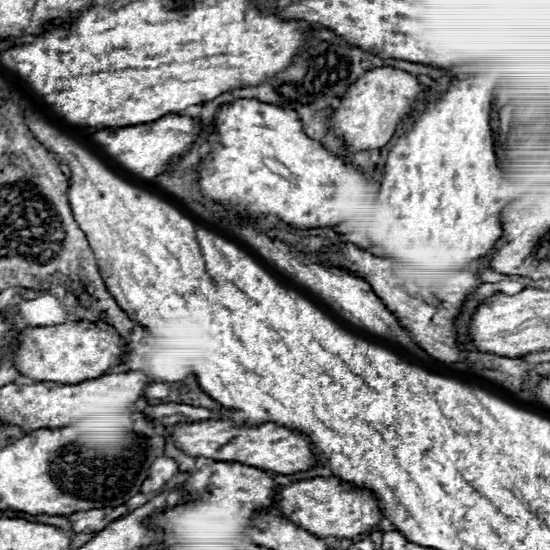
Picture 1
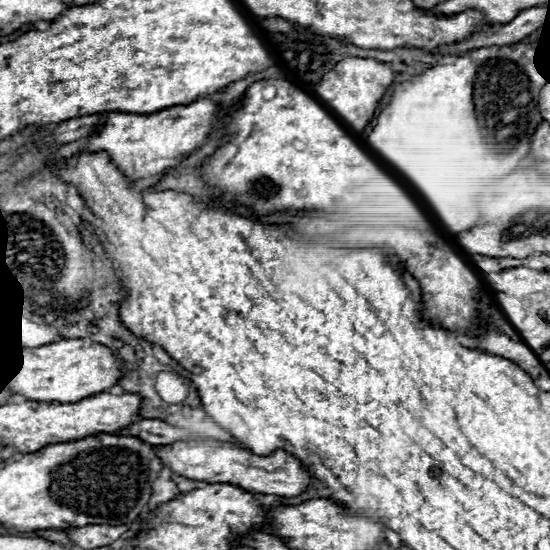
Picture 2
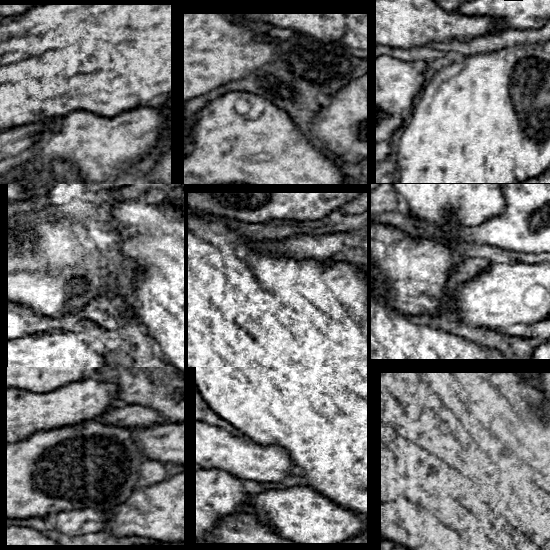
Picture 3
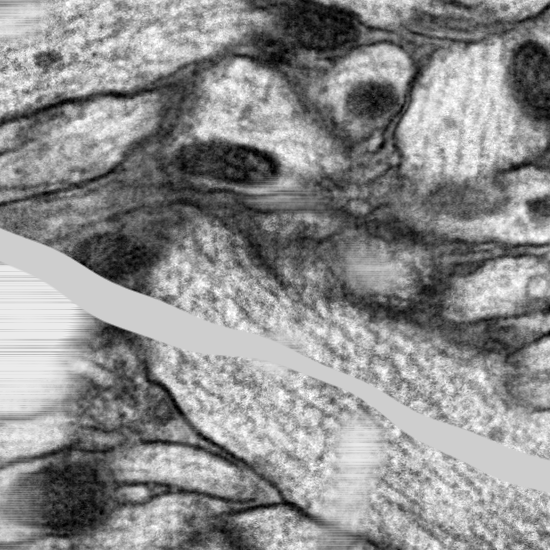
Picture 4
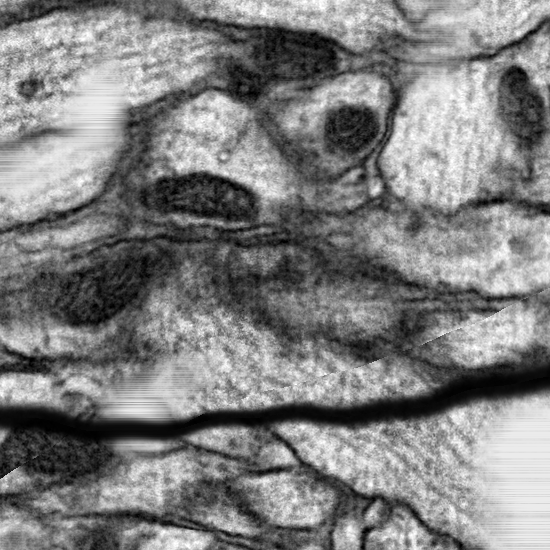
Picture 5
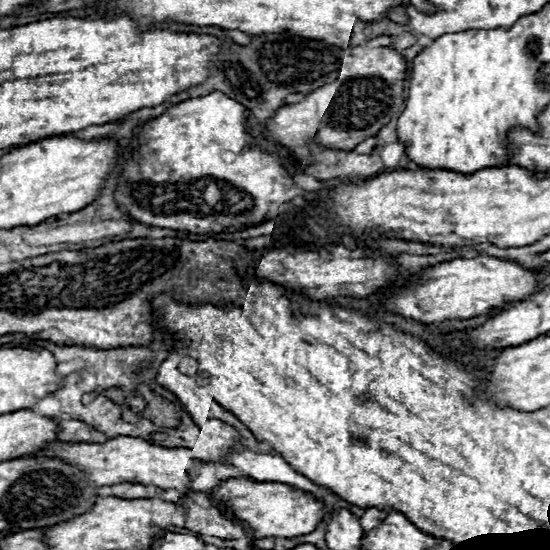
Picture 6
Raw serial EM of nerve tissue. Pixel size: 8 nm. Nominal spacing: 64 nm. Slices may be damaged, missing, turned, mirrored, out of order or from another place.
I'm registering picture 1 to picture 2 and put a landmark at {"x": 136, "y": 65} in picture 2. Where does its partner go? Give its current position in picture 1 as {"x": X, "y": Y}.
{"x": 103, "y": 83}

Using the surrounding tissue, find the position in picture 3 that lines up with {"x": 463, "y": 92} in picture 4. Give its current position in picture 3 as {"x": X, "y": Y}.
{"x": 466, "y": 104}

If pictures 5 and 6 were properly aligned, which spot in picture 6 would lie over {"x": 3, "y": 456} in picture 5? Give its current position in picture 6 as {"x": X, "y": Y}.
{"x": 11, "y": 495}

